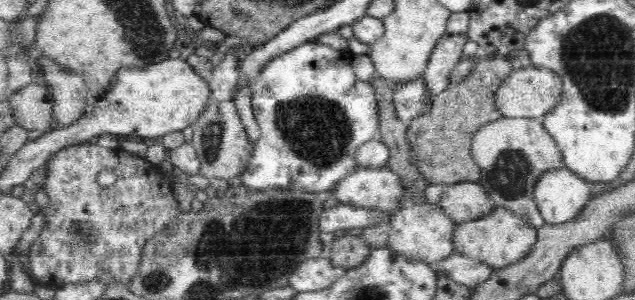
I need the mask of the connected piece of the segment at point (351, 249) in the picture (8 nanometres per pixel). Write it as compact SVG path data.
M346 235L336 238L326 251L326 257L339 268L349 270L366 261L371 248L360 236Z

